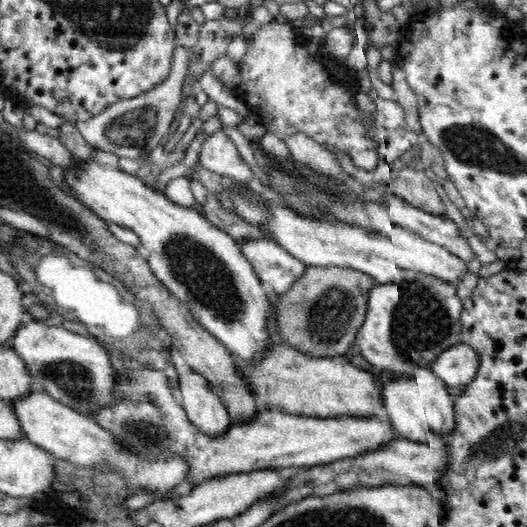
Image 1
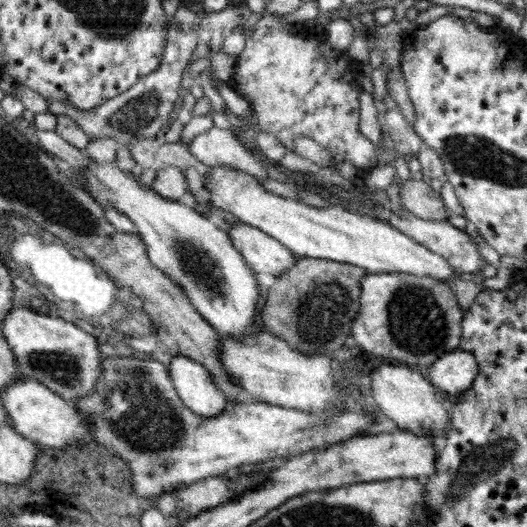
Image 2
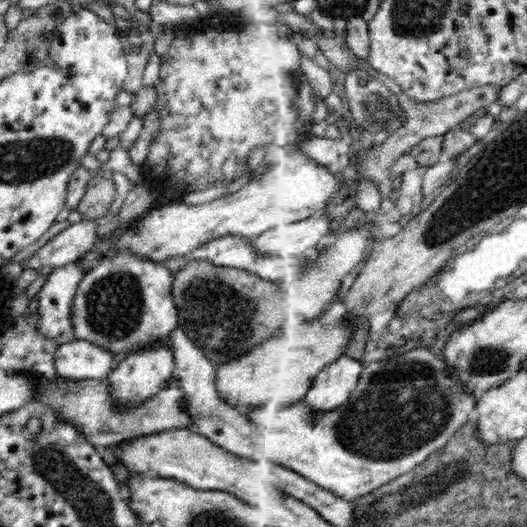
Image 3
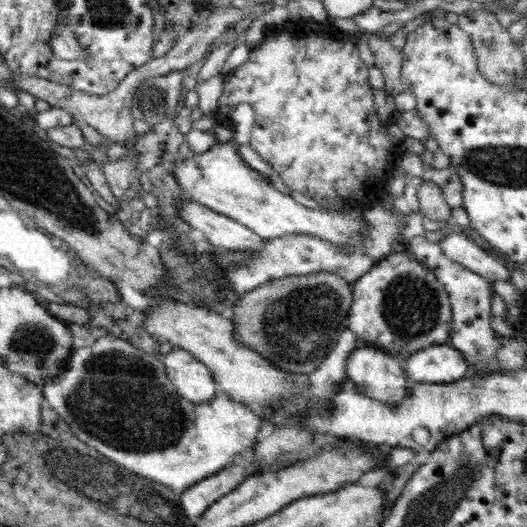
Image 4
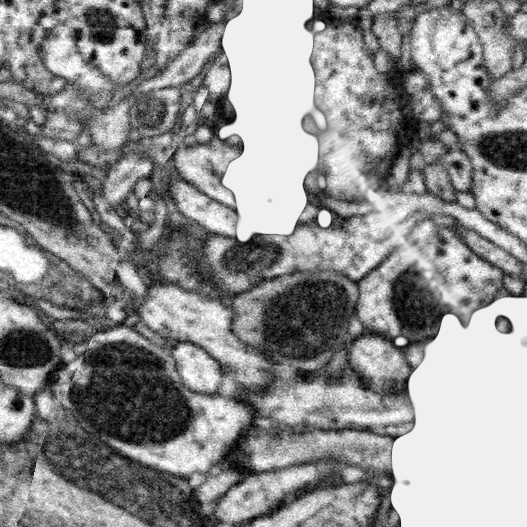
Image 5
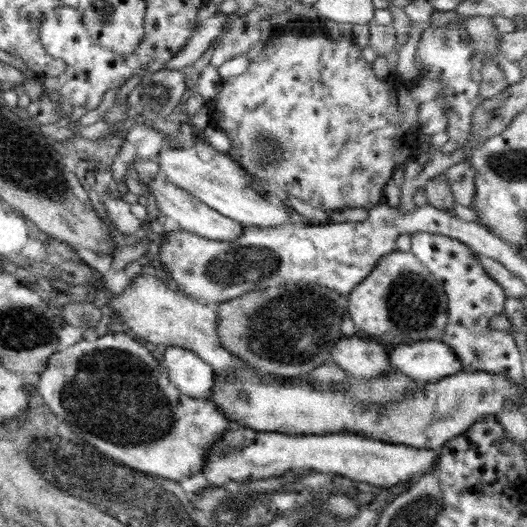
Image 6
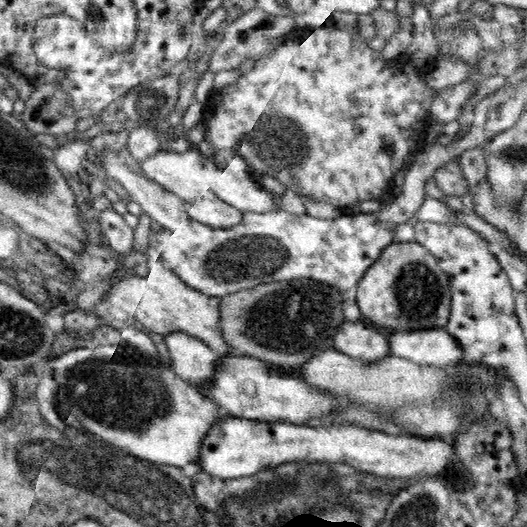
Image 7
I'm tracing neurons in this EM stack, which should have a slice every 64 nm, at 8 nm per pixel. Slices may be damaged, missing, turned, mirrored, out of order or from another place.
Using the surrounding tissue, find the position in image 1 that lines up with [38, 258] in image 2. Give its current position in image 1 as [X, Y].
[40, 266]

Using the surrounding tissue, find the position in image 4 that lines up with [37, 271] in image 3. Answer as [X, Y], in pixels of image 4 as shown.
[489, 277]

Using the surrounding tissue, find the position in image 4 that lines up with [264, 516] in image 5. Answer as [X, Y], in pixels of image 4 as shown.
[256, 523]

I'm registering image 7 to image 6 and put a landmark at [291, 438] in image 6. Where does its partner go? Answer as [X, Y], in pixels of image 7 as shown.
[296, 429]

